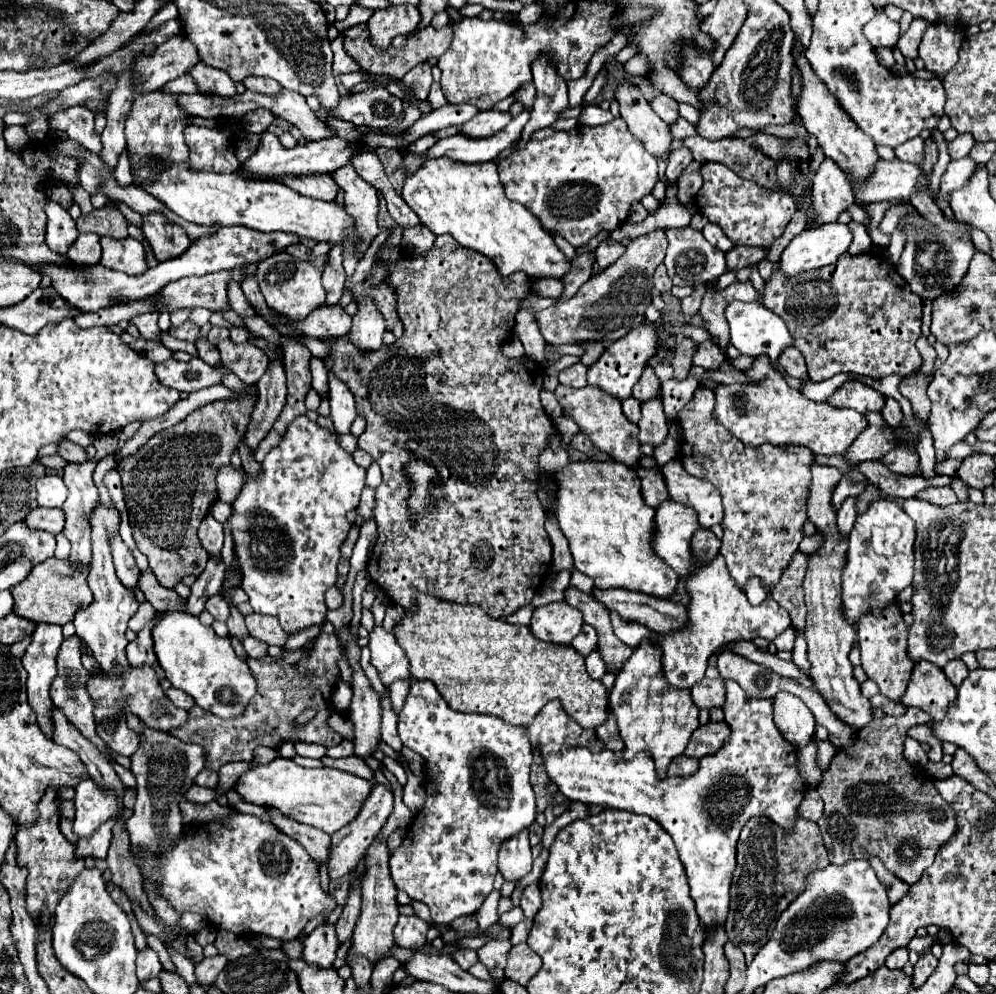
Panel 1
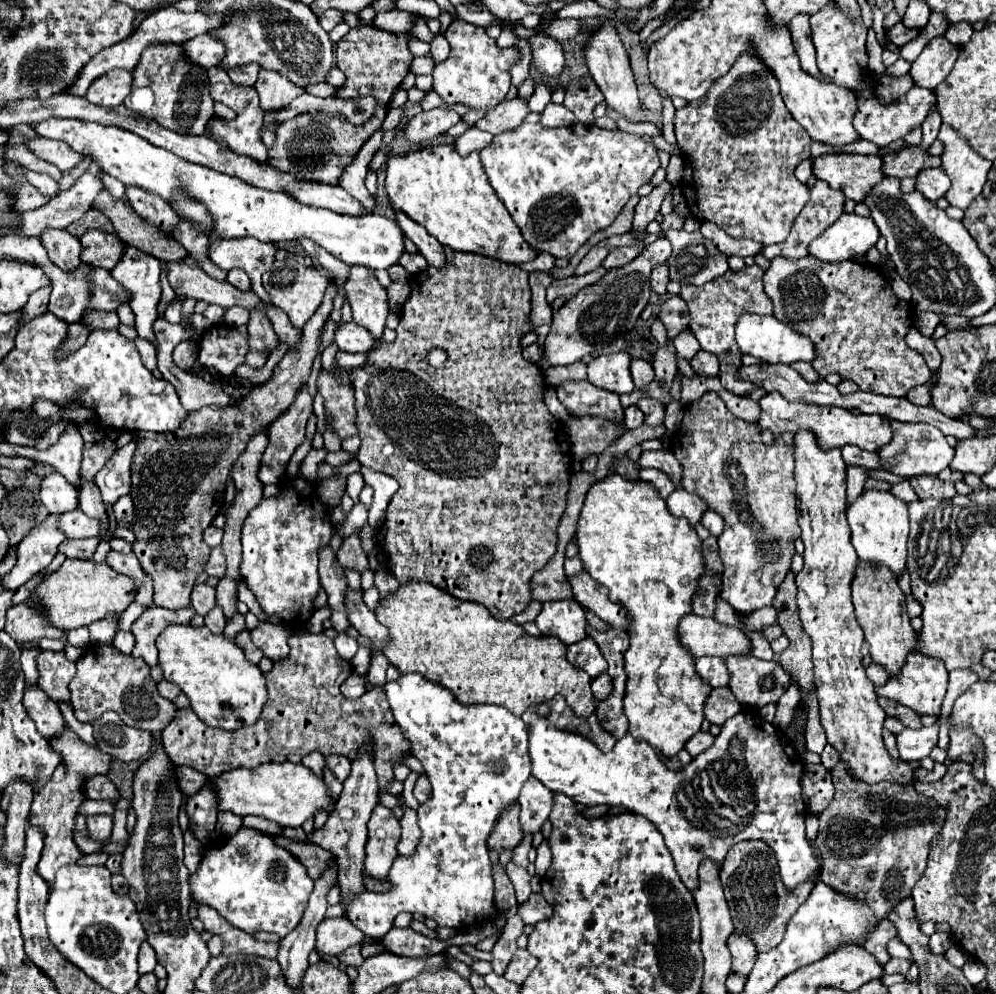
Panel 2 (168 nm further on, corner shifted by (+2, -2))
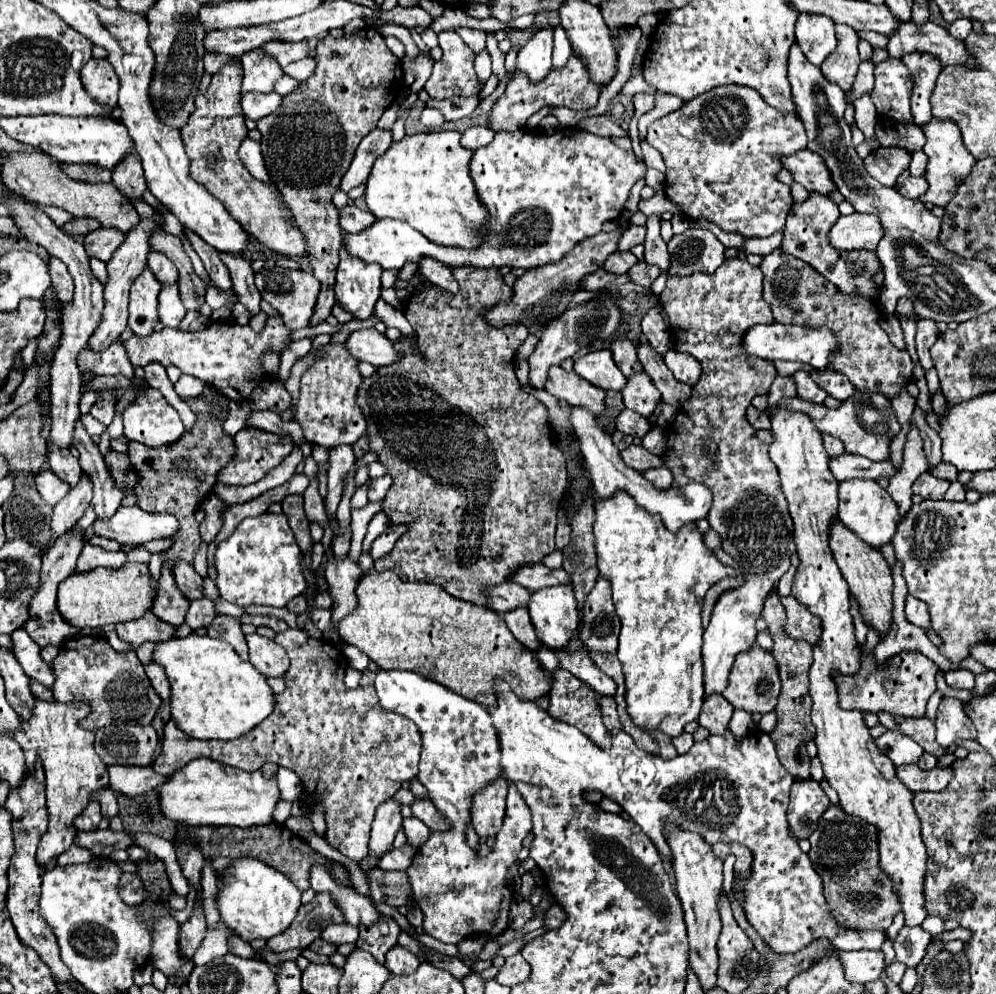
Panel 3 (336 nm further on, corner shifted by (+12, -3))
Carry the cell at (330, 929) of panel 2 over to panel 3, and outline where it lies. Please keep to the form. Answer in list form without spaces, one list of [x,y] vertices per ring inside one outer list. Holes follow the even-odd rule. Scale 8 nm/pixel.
[[[333,924],[333,926],[327,926],[323,930],[321,938],[339,946],[339,944],[345,944],[345,942],[357,942],[359,930],[355,926],[349,926],[349,924]]]

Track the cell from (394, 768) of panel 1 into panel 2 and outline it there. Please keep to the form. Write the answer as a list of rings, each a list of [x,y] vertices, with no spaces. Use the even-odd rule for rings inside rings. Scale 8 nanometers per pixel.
[[[395,795],[399,801],[399,807],[403,809],[403,817],[401,817],[401,839],[397,845],[397,853],[401,855],[411,855],[415,851],[415,845],[419,841],[419,825],[417,825],[417,811],[405,805],[403,795]]]

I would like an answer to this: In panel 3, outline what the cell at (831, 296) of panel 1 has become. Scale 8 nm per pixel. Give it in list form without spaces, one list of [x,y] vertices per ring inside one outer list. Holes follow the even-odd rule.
[[[779,248],[763,256],[761,270],[765,274],[763,298],[771,304],[775,322],[829,328],[839,342],[839,352],[831,358],[829,368],[845,374],[857,390],[883,392],[885,396],[893,398],[907,384],[913,372],[911,356],[903,350],[897,350],[889,342],[889,336],[879,328],[877,320],[881,318],[881,310],[877,310],[875,300],[841,294],[807,262],[801,262],[799,258],[793,258]]]

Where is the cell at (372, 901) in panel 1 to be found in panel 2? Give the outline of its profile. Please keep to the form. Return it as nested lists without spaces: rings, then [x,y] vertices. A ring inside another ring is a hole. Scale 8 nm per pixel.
[[[377,805],[369,819],[369,839],[367,839],[367,859],[365,859],[365,875],[385,881],[387,871],[397,857],[397,841],[401,835],[399,821],[393,817],[391,809]]]

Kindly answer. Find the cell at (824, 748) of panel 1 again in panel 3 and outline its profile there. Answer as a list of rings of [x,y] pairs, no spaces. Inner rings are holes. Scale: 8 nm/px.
[[[811,778],[793,782],[789,812],[787,812],[791,836],[795,840],[809,838],[809,834],[813,834],[813,830],[817,826],[817,820],[829,808],[829,804],[831,802],[825,796],[825,792],[821,790],[819,782],[811,780]]]

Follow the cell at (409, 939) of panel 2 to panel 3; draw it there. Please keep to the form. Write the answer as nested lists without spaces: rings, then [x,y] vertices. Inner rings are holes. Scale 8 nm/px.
[[[393,946],[393,950],[389,950],[385,966],[389,968],[391,976],[405,976],[405,974],[413,974],[413,970],[417,970],[419,966],[419,958],[415,954],[411,954],[409,950],[405,950],[403,946]]]

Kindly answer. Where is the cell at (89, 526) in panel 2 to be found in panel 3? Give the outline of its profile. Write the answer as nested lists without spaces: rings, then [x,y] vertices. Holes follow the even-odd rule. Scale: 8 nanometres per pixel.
[[[121,506],[109,522],[95,520],[95,534],[111,538],[125,544],[145,544],[155,538],[171,538],[179,530],[177,518],[173,514],[151,514],[139,506]]]

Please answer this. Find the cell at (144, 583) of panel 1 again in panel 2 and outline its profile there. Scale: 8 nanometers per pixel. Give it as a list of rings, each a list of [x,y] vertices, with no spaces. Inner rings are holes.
[[[111,551],[109,557],[107,557],[107,565],[113,567],[117,573],[123,573],[127,577],[133,577],[133,581],[135,581],[137,587],[141,587],[143,581],[145,581],[145,577],[147,577],[133,553],[131,555],[123,555],[123,553]]]

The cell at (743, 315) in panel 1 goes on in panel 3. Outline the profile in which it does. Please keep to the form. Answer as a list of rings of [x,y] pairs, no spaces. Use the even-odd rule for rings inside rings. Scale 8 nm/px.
[[[757,324],[743,336],[743,346],[747,354],[765,358],[765,360],[791,360],[801,362],[811,368],[823,370],[829,366],[829,358],[839,350],[837,338],[829,328],[807,328],[807,326],[787,326],[787,324]]]

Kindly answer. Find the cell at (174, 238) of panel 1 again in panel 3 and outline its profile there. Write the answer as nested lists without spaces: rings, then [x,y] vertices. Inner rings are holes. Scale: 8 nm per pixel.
[[[125,158],[117,170],[113,170],[113,184],[119,188],[121,194],[127,198],[141,198],[141,194],[147,188],[143,170],[141,170],[141,158]]]

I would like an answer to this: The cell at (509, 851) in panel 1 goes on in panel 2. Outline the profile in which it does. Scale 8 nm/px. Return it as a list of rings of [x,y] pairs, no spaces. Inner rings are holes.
[[[513,805],[499,817],[495,831],[489,837],[489,849],[495,853],[515,851],[521,839],[523,839],[523,829],[519,823],[519,805]]]

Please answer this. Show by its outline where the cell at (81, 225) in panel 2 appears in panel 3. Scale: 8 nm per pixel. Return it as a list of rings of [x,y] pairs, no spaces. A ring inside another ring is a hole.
[[[75,218],[75,220],[71,220],[69,224],[65,224],[65,232],[67,234],[71,234],[71,236],[85,236],[85,234],[89,234],[89,232],[93,232],[93,230],[97,230],[101,224],[97,222],[97,220],[93,220],[93,218]]]

